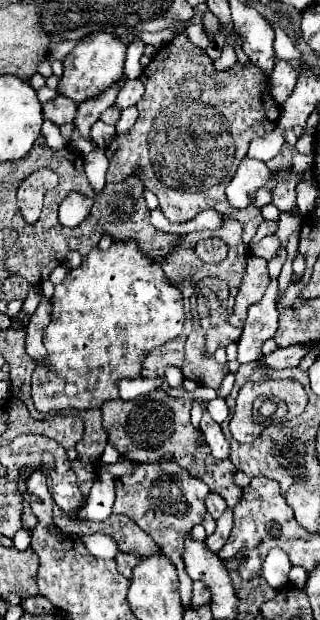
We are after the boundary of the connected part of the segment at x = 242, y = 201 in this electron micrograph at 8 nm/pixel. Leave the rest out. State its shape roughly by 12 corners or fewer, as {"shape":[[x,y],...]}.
{"shape":[[241,159],[227,185],[227,199],[245,209],[265,183],[263,161]]}

